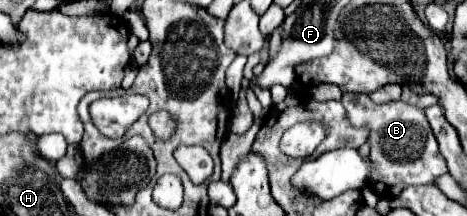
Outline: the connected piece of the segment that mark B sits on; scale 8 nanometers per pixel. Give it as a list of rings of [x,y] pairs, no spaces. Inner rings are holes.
[[[347,92],[341,98],[345,108],[345,118],[353,128],[369,130],[369,146],[373,158],[373,174],[369,176],[369,186],[379,198],[395,198],[407,186],[433,184],[437,176],[447,172],[445,158],[437,148],[437,140],[425,118],[425,112],[403,100],[393,100],[385,104],[375,104],[367,94]]]

